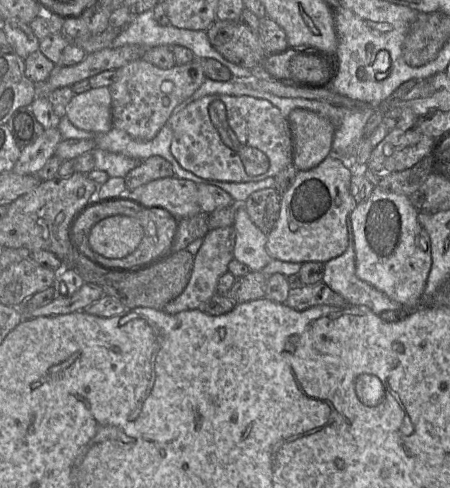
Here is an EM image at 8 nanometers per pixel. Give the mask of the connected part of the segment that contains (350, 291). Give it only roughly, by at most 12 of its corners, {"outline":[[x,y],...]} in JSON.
{"outline":[[354,234],[324,263],[322,281],[349,305],[374,313],[406,308],[356,275]]}

